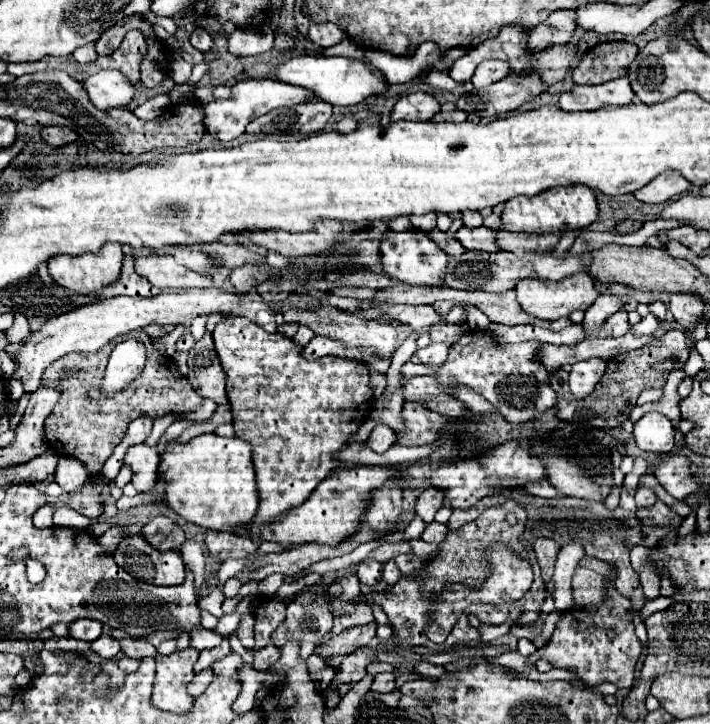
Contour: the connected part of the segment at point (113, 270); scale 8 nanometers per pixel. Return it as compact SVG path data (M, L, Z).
M105 243L97 255L57 255L47 263L53 281L73 293L101 293L107 285L119 279L123 251L119 243Z

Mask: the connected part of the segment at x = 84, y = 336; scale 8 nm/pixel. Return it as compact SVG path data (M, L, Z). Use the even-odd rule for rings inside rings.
M217 287L211 289L163 289L159 295L149 297L149 299L135 299L135 297L111 297L99 303L89 303L83 307L77 307L75 311L63 313L51 321L47 321L39 331L31 333L27 337L25 347L21 349L17 361L19 367L15 375L23 381L25 391L35 391L41 383L43 371L57 361L63 355L69 353L95 353L109 341L113 341L119 335L125 335L129 331L143 329L151 323L157 325L189 325L191 319L195 317L209 317L211 313L219 313L223 317L229 315L239 315L245 317L257 325L261 325L265 331L275 333L275 313L271 307L259 301L247 299L247 295L241 293L229 293L229 291L219 291Z

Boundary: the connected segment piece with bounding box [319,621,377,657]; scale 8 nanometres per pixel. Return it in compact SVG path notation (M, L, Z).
M371 621L367 625L361 625L361 627L352 627L345 631L331 637L331 641L323 647L323 651L319 651L321 655L325 657L331 657L331 655L341 655L341 653L351 653L355 651L357 647L363 647L367 645L373 637L375 637L375 629L377 629L377 623Z

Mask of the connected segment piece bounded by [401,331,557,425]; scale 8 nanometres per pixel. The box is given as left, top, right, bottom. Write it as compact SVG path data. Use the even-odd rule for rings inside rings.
M467 331L455 345L449 349L449 357L437 369L423 363L405 363L403 375L431 375L439 381L445 393L455 397L459 387L473 389L481 397L485 397L499 415L505 417L511 425L523 425L525 421L533 421L535 417L551 411L557 405L557 393L551 389L549 383L549 369L541 365L537 359L539 355L539 341L523 341L523 343L495 343L489 333L471 333ZM455 379L459 385L451 385Z

